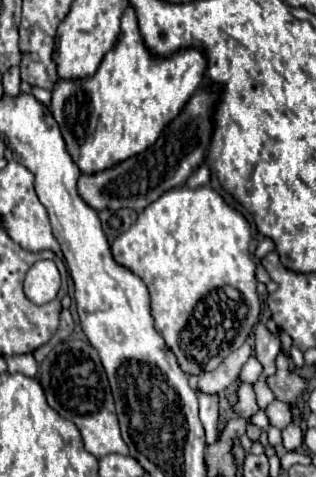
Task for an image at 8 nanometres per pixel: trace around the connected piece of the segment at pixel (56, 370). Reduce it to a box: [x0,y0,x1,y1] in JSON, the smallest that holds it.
[40,340,128,458]

